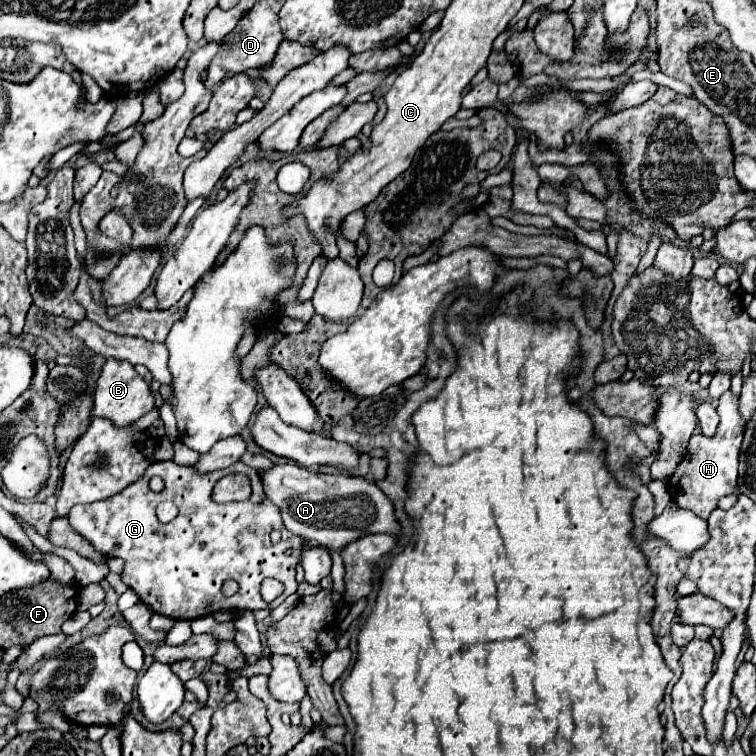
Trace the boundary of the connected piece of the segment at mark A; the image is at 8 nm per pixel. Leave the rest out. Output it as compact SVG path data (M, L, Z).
M299 464L273 466L261 474L267 498L281 508L283 524L297 536L323 544L335 552L365 534L395 534L399 524L391 500L369 480L349 474L309 472Z

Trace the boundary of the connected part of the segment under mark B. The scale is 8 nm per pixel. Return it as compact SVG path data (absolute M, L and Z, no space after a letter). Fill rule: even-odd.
M107 360L101 368L101 376L97 380L95 388L95 404L93 404L93 416L103 416L113 422L113 426L129 426L147 412L153 410L153 394L145 380L135 372L129 362L119 360Z

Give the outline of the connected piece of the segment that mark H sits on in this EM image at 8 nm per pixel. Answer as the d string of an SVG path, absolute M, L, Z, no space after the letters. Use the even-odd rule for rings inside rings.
M731 390L723 392L717 406L721 424L713 438L705 438L703 434L693 434L689 440L689 448L675 474L669 480L671 498L687 510L693 510L701 518L709 518L709 514L717 508L719 498L731 494L737 486L737 458L743 440L745 422L741 422L741 414L737 410L737 396Z

